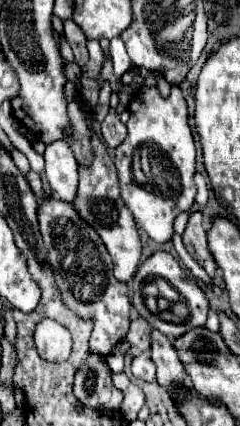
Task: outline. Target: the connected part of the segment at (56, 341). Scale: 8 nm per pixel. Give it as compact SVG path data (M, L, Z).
M44 319L36 325L34 343L44 361L62 363L70 355L70 335L62 333L62 325L56 325L52 319Z

